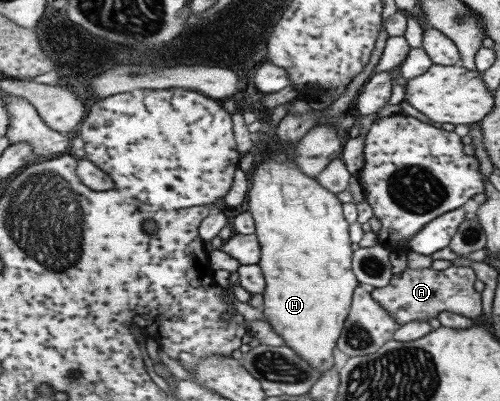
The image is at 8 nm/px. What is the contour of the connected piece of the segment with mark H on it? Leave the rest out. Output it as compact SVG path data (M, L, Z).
M286 157L260 162L245 196L259 242L257 264L265 280L264 318L288 348L322 374L333 367L332 348L348 314L353 290L360 284L351 271L353 250L341 203Z

